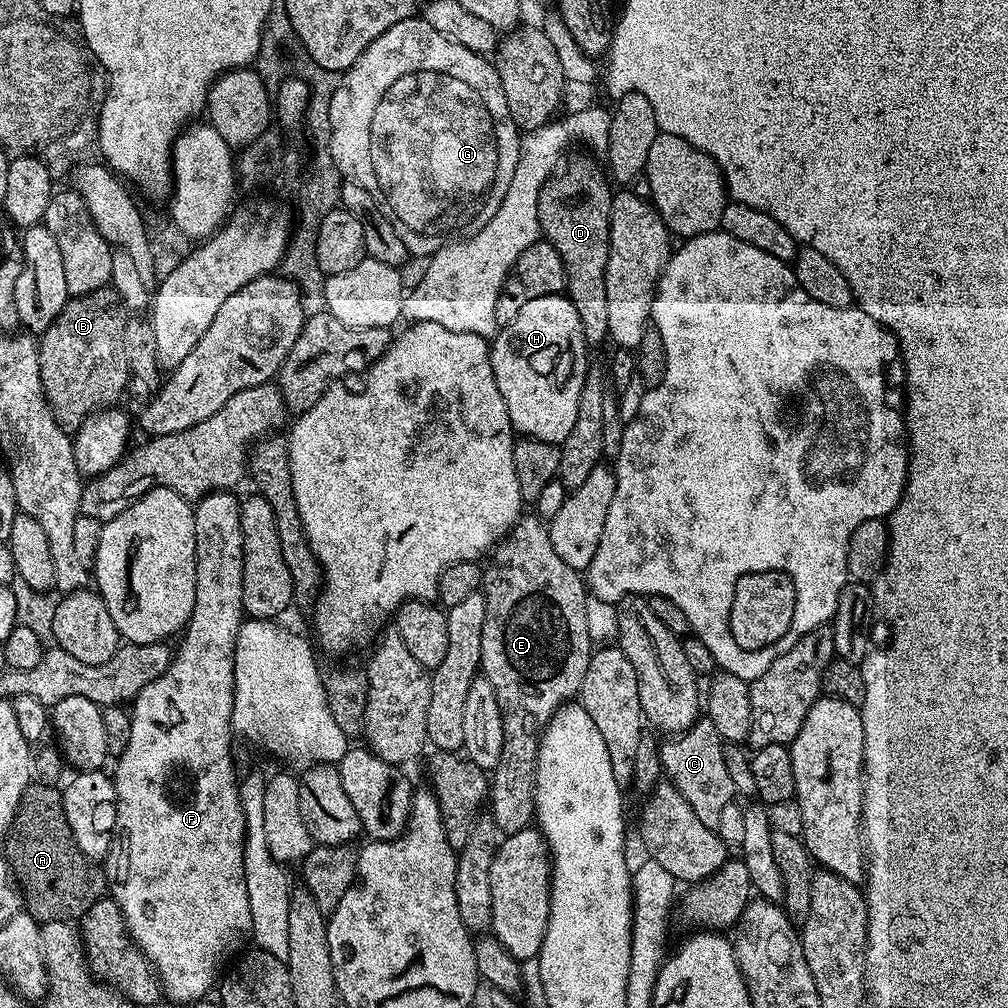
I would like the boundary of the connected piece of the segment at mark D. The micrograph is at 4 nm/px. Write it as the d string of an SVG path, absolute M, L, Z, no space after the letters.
M584 156L570 160L562 170L553 172L544 184L538 196L538 220L541 235L562 258L567 274L566 295L574 302L578 318L582 321L585 343L595 348L607 341L609 330L605 268L609 261L609 216L613 193L608 188L605 173L602 168L600 173L594 161Z

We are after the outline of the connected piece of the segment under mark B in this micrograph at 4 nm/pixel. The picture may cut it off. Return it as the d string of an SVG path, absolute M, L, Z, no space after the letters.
M110 286L99 288L90 294L82 294L69 299L64 309L50 322L46 331L39 333L38 370L42 378L42 390L48 399L50 410L62 426L62 430L69 434L79 432L80 428L88 421L89 416L107 409L117 403L116 399L124 392L124 387L130 381L130 373L123 342L123 327L129 318L122 298Z

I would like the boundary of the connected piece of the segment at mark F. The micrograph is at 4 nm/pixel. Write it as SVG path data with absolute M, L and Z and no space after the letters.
M225 490L222 492L209 492L207 496L200 497L194 504L194 534L196 535L196 597L194 598L194 610L188 619L187 628L183 629L182 635L179 637L180 649L175 649L170 666L158 678L154 678L154 682L150 682L150 686L146 686L141 692L136 695L135 700L131 701L130 711L132 714L132 725L130 726L130 743L127 744L126 750L115 761L116 772L114 771L114 783L116 786L116 834L112 837L112 850L106 857L106 888L110 893L111 899L118 902L118 906L124 915L124 921L128 927L128 933L132 935L132 941L144 951L145 958L152 963L152 967L156 970L156 975L160 977L161 989L176 1004L188 1004L188 1006L195 1005L196 1001L205 999L209 995L208 991L217 987L218 981L221 979L222 973L225 971L226 965L245 947L244 939L249 939L252 923L250 922L250 897L246 894L246 874L244 873L244 807L240 801L240 785L238 783L238 775L236 776L236 768L232 765L232 740L234 741L234 733L232 730L232 707L234 706L234 650L236 649L236 639L238 638L238 630L240 625L246 619L244 611L244 603L242 602L242 562L244 561L244 543L242 542L242 526L240 525L240 500L237 497L232 497L231 491Z

